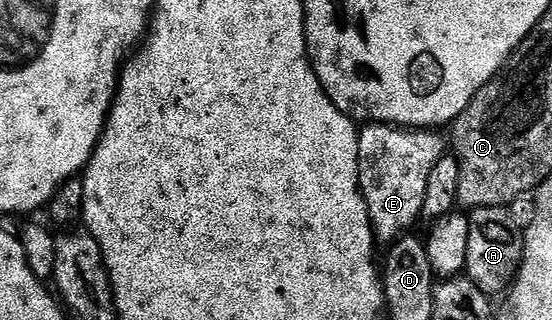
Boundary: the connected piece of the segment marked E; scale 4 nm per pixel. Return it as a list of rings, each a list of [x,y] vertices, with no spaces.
[[[372,123],[363,126],[358,132],[358,176],[364,205],[370,218],[370,228],[374,230],[375,240],[379,244],[389,245],[401,239],[404,233],[415,230],[414,226],[422,219],[424,192],[428,189],[428,176],[432,165],[447,154],[448,143],[434,129],[407,129],[388,123]]]

